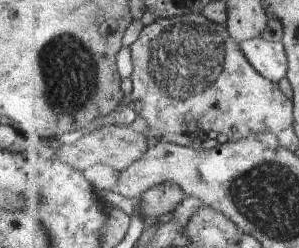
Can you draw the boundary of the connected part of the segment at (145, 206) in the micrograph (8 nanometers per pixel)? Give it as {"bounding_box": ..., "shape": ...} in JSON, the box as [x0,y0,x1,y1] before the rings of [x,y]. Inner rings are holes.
{"bounding_box":[136,182,185,222],"shape":[[[166,182],[150,188],[143,195],[136,211],[143,218],[155,217],[159,222],[162,222],[162,215],[173,213],[185,196],[185,191],[180,185]]]}

